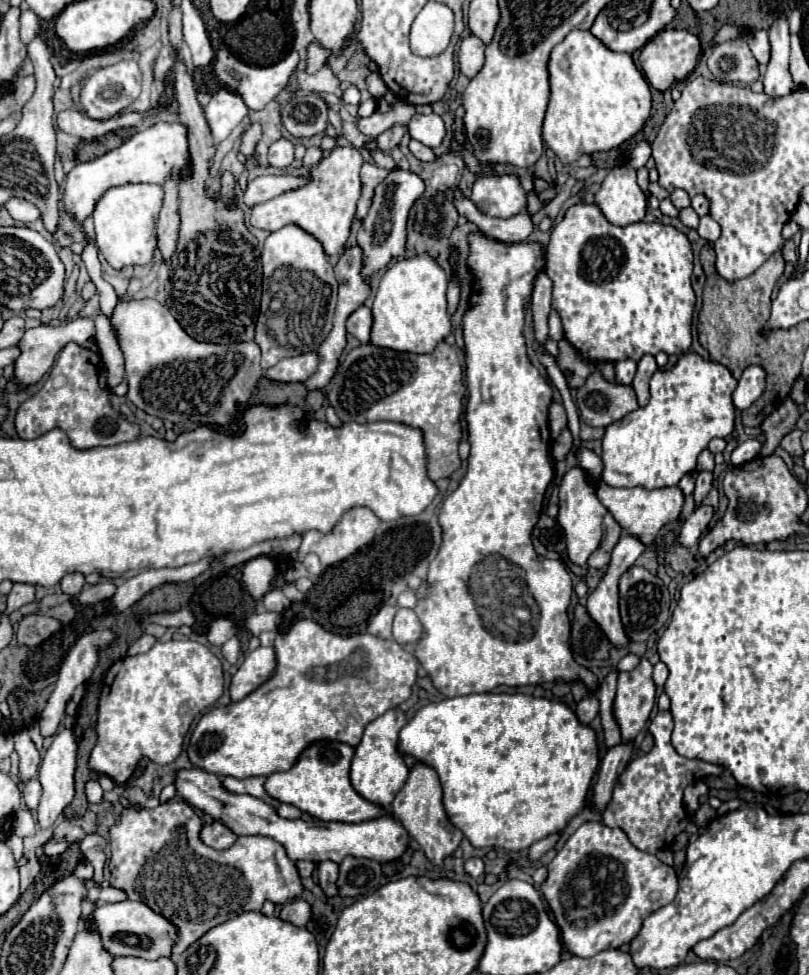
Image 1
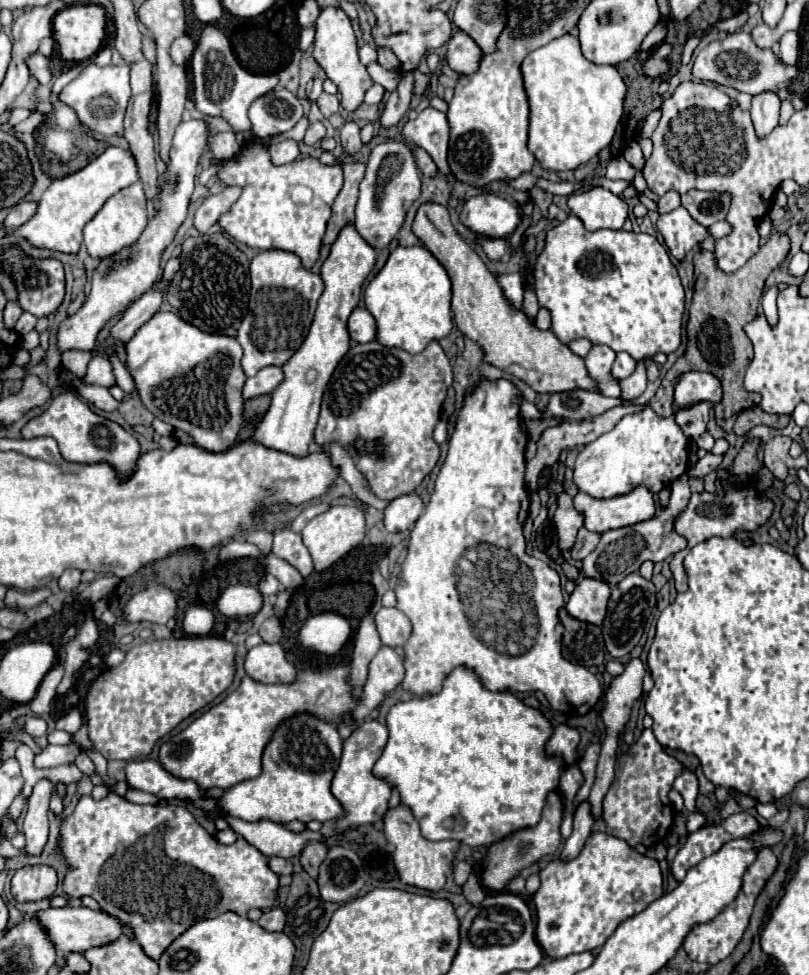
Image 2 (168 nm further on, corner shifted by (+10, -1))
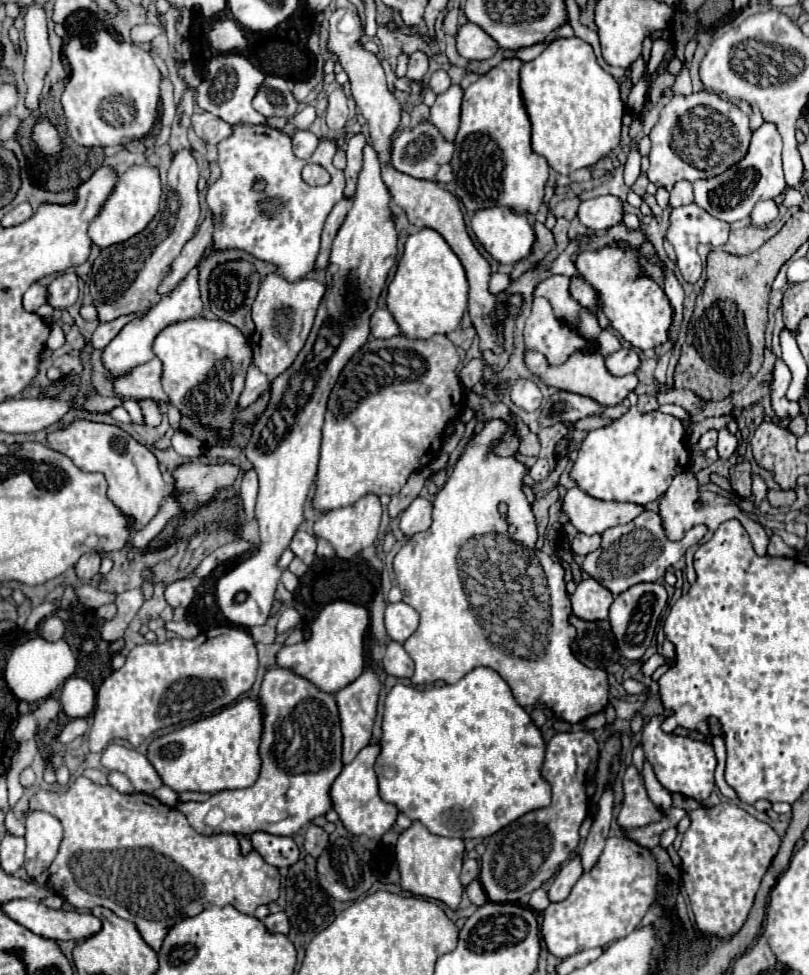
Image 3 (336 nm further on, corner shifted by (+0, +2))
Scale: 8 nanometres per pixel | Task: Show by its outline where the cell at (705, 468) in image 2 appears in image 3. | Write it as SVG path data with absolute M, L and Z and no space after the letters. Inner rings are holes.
M722 428L718 434L720 434L720 436L718 436L718 444L716 444L718 458L720 458L720 460L728 460L728 458L736 452L738 440L736 440L736 436L732 436L726 428Z

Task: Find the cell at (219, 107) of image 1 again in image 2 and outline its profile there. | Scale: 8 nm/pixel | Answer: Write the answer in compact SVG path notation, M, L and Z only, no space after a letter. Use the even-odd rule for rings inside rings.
M202 119L186 121L178 125L174 143L170 149L170 163L166 165L166 171L164 171L164 185L160 187L158 209L154 213L154 219L148 221L146 231L140 235L140 239L134 245L124 247L112 257L100 259L98 267L92 273L92 287L86 297L86 303L72 317L60 323L58 347L62 351L68 351L68 349L92 351L96 343L96 335L100 333L104 323L108 323L112 317L124 311L132 301L136 301L142 293L146 293L156 283L156 279L160 277L162 253L174 241L176 231L180 229L182 221L188 215L188 203L190 203L190 195L194 191L194 181L196 181L196 167L202 151L206 149L206 137L208 137L208 125Z

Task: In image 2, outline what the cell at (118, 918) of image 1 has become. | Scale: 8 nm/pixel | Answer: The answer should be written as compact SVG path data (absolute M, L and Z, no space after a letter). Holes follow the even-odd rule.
M48 907L46 911L36 911L32 919L36 919L42 925L52 945L62 953L84 953L90 947L108 945L108 941L114 941L122 933L130 935L130 931L124 929L120 921L116 921L112 915L104 911L92 911L88 907L60 907L60 909Z

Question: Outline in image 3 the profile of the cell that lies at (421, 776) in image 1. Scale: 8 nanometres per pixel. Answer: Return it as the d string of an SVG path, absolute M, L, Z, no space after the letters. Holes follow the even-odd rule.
M412 822L412 826L406 828L396 842L396 858L400 868L400 884L404 890L418 896L440 900L454 910L458 908L462 896L462 884L460 884L460 870L464 858L462 838L432 836L426 830L426 826L422 826L422 822Z

